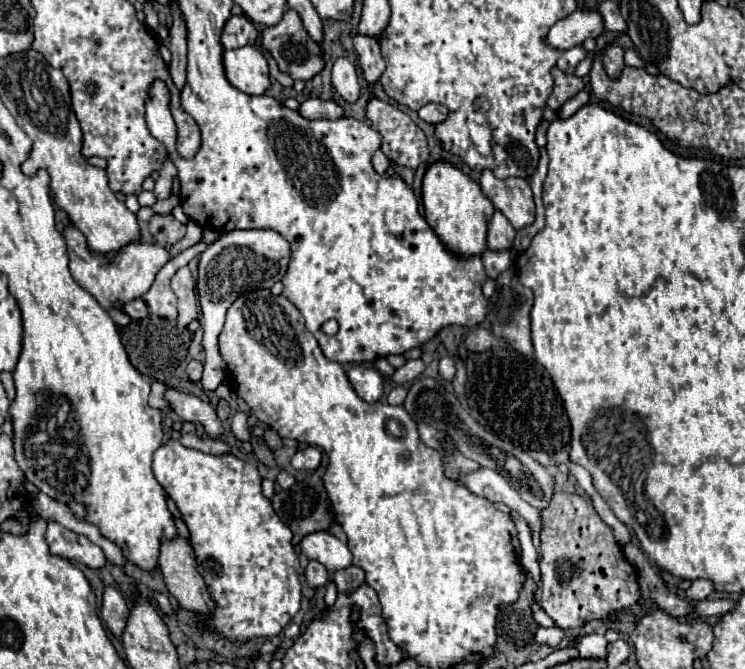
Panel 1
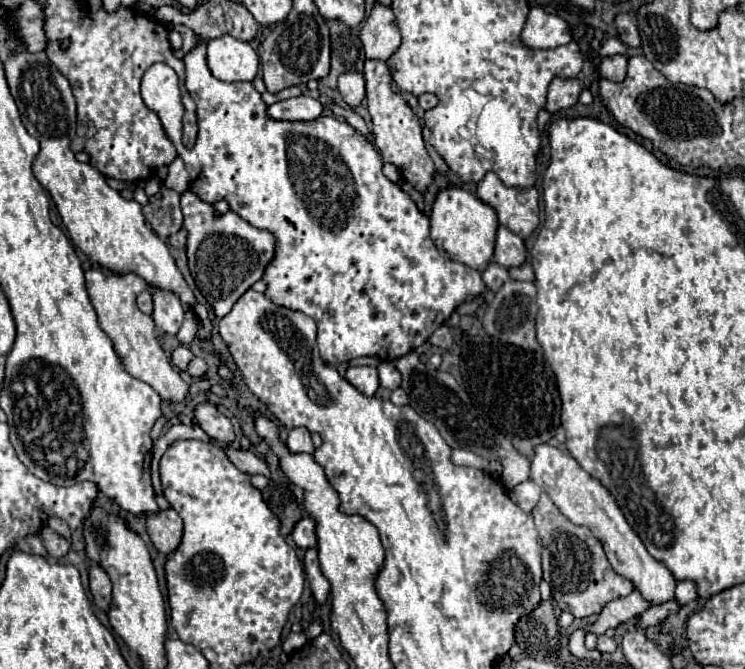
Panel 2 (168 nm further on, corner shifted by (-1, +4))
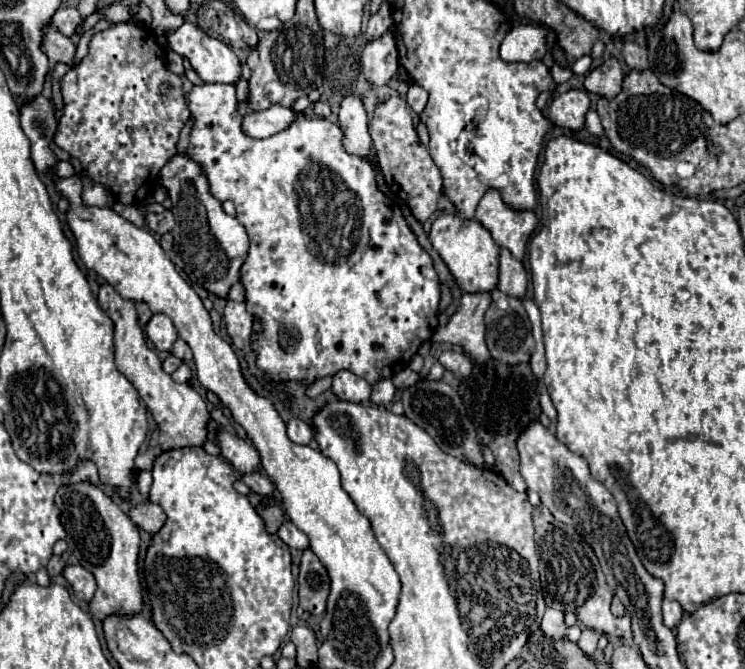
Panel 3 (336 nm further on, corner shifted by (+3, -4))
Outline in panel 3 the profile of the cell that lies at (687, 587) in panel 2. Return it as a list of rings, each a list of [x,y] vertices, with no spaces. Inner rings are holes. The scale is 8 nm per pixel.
[[[664,601],[662,603],[662,615],[664,615],[664,625],[668,629],[674,629],[680,623],[684,611],[682,611],[682,607],[676,601]]]

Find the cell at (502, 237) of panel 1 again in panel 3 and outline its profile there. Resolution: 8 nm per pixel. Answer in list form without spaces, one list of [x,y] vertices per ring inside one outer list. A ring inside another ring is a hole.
[[[508,249],[500,251],[500,281],[498,281],[498,289],[502,289],[502,293],[522,299],[526,295],[526,287],[528,287],[528,277],[524,271],[524,265],[512,257],[512,253]]]

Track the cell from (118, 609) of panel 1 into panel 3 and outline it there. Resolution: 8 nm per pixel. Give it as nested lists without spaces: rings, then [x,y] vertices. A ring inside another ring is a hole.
[[[66,565],[62,575],[72,585],[72,591],[78,599],[90,601],[90,597],[94,595],[94,589],[96,589],[96,581],[90,571],[86,571],[82,565]]]

